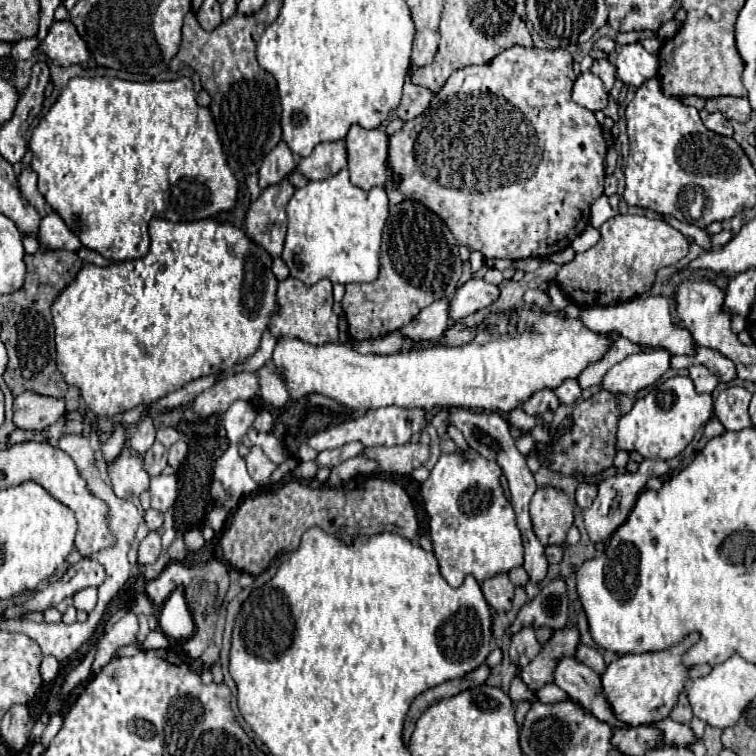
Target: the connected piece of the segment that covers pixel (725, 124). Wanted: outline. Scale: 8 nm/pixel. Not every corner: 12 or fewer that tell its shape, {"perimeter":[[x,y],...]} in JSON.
{"perimeter":[[713,112],[705,118],[705,126],[717,134],[733,136],[731,122]]}

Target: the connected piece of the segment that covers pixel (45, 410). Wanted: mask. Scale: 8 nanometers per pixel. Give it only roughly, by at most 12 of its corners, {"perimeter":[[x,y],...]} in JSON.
{"perimeter":[[23,392],[13,404],[21,430],[41,432],[67,418],[65,400]]}

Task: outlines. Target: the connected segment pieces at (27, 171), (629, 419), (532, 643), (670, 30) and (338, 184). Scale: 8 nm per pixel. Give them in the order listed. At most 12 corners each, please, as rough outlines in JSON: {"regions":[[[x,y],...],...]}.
{"regions":[[[23,168],[19,188],[27,202],[39,214],[53,212],[53,208],[37,190],[37,176],[31,168]],[[689,376],[619,418],[617,450],[679,456],[713,416]],[[535,630],[513,634],[509,656],[523,668],[539,654]],[[675,20],[663,24],[657,30],[661,42],[669,40],[677,30],[679,22]],[[347,170],[287,204],[305,284],[373,282],[389,202]]]}

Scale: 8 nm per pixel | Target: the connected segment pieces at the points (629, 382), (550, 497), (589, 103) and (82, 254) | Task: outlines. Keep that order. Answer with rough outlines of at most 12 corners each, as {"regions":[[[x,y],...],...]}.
{"regions":[[[665,348],[637,352],[615,364],[603,388],[635,394],[669,368]],[[563,490],[531,498],[533,530],[543,546],[565,542],[573,508]],[[591,72],[573,82],[573,100],[593,112],[607,106],[603,82]],[[79,248],[77,256],[83,262],[93,262],[97,266],[111,264],[99,252],[89,248]]]}

